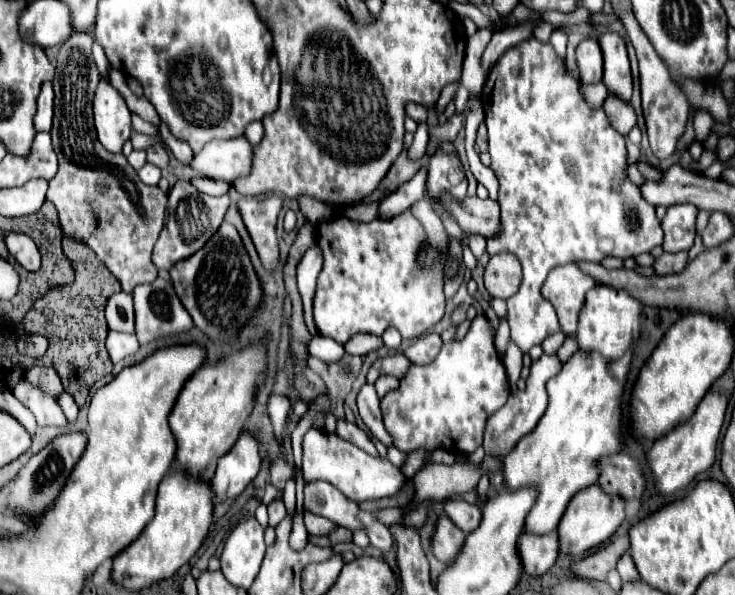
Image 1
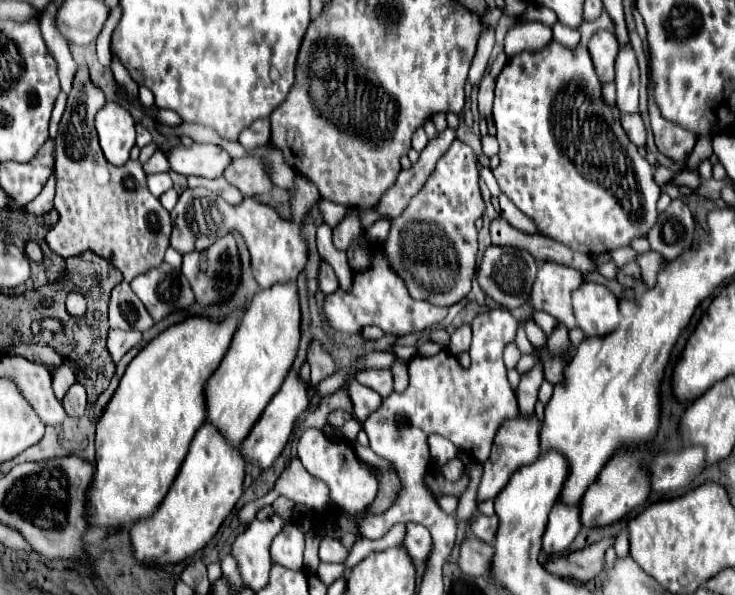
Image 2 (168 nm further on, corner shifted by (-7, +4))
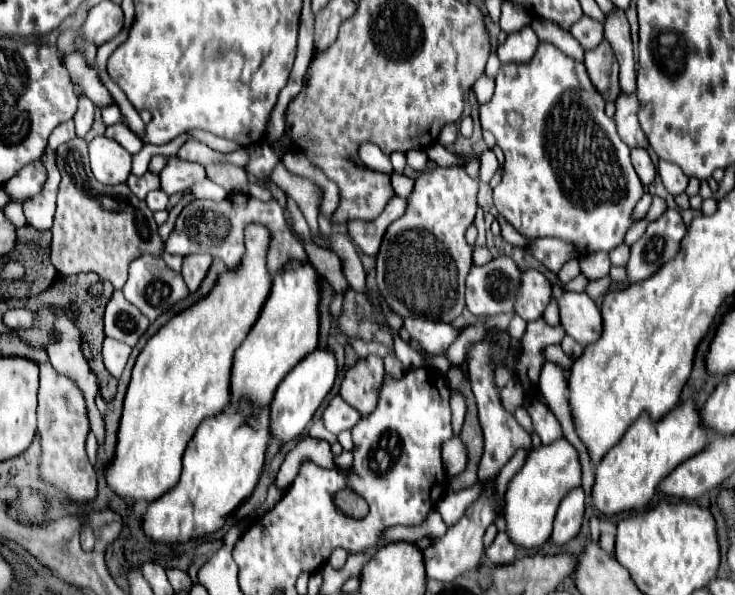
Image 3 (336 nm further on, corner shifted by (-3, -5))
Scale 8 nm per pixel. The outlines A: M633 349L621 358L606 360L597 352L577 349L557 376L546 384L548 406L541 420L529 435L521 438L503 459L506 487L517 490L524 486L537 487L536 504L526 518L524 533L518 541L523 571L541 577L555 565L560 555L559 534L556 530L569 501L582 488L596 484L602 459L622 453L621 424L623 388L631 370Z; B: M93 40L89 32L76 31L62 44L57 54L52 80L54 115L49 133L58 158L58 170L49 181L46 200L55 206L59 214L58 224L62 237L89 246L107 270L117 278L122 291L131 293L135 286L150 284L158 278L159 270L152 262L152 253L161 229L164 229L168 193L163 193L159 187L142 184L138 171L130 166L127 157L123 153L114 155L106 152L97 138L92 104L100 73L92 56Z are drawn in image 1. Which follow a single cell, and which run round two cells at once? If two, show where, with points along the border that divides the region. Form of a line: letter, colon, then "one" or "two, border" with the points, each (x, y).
A: two, border (555, 530), (552, 529), (541, 533), (524, 532)
B: one

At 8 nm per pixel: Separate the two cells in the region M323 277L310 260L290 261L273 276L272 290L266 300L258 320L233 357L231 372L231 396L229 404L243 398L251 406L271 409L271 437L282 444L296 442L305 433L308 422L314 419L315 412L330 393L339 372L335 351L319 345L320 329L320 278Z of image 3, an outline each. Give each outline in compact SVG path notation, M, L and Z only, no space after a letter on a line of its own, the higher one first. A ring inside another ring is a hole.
M310 260L290 261L273 276L272 290L258 320L233 357L229 404L243 398L251 406L269 407L282 378L319 345L320 278Z
M326 346L304 357L282 378L269 407L271 409L271 437L278 439L282 444L296 442L305 433L308 422L314 419L315 412L330 393L334 380L339 372L335 351Z

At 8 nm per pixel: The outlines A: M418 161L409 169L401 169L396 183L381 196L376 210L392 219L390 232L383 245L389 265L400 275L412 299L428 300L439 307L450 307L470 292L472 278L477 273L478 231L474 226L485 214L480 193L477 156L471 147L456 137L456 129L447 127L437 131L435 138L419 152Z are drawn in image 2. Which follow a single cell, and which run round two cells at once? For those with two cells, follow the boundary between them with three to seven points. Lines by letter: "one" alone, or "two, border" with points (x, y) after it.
A: two, border (456, 139), (437, 159), (431, 174), (409, 200), (405, 208), (392, 219)

